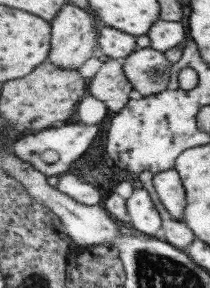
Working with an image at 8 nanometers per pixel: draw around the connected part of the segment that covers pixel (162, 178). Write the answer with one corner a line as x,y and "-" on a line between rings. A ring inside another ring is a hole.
176,168
155,174
153,182
160,199
169,212
178,219
184,220
186,209
186,189

